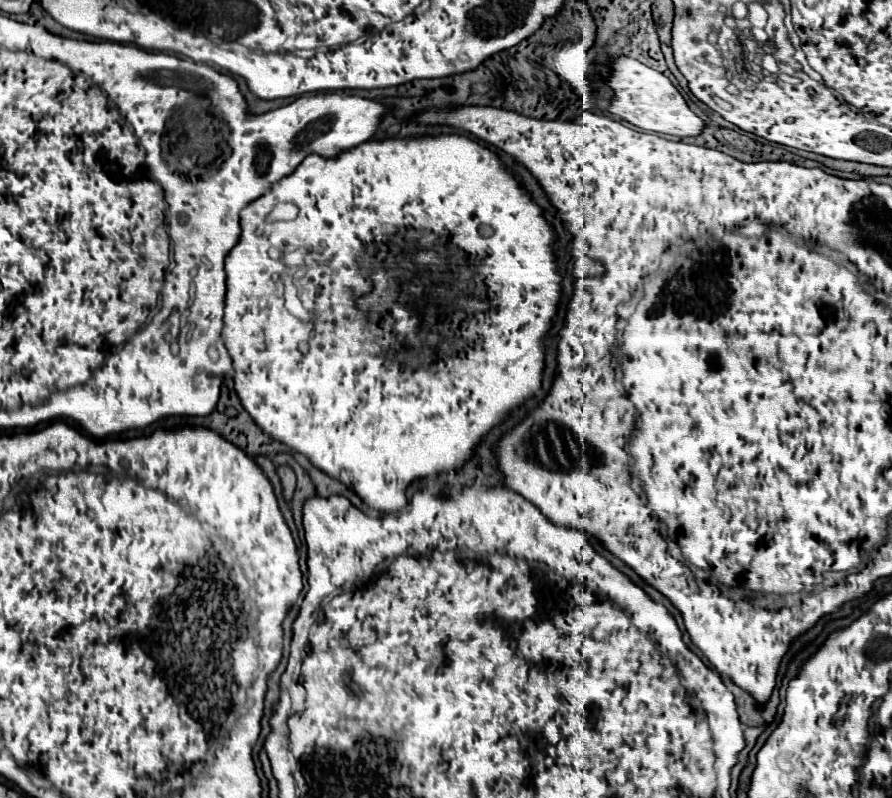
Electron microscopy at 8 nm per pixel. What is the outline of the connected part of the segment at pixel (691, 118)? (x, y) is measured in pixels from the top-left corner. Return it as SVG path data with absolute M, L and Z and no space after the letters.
M624 56L614 60L612 68L614 72L608 78L608 84L614 90L614 100L608 108L612 114L634 124L636 128L658 134L696 136L702 130L704 122L688 108L682 94L672 86L672 82L664 74L636 62L634 58L624 58Z

